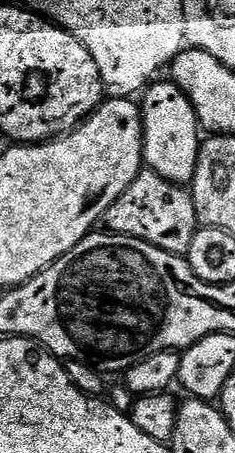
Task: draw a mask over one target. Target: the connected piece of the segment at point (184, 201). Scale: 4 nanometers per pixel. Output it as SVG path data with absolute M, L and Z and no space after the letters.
M149 169L139 173L133 184L129 184L122 196L107 209L106 229L113 234L124 233L123 218L131 218L132 224L135 225L134 237L151 242L165 252L180 256L186 255L197 229L195 205L191 199L190 189L177 186Z

